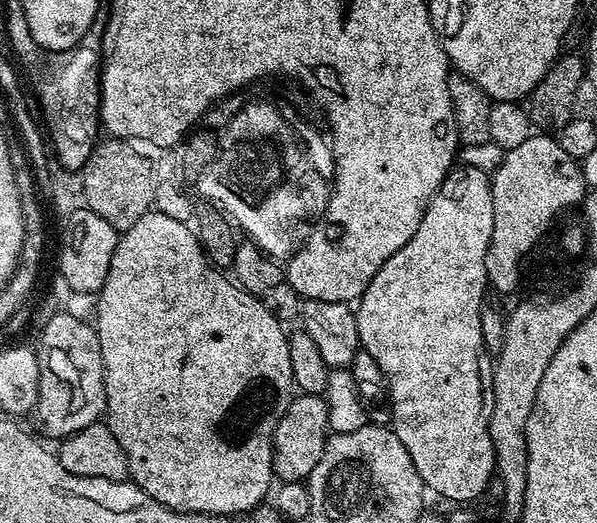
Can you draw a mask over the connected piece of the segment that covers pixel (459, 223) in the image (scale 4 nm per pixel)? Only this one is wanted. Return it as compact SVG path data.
M460 165L458 168L453 168L445 176L445 180L437 188L437 192L429 200L429 204L425 208L425 216L421 216L421 224L417 224L417 232L413 232L413 236L409 240L409 244L405 244L405 248L401 248L397 252L393 252L393 256L389 256L389 260L385 260L385 264L373 276L373 280L365 288L362 298L358 299L357 309L355 310L355 319L357 320L357 332L359 333L359 345L365 352L369 352L369 356L373 356L373 360L377 360L377 368L381 368L381 372L387 381L387 389L389 391L389 407L391 406L392 414L390 421L393 423L393 429L397 437L401 440L401 444L405 444L405 452L409 452L409 460L413 460L413 468L417 468L417 472L421 476L424 487L428 491L431 490L435 494L440 494L443 498L448 498L451 502L471 502L474 498L479 498L483 494L483 489L490 484L491 478L493 482L493 475L496 473L495 469L495 445L489 436L489 420L493 416L493 358L487 353L485 348L485 340L481 336L481 308L485 301L483 289L488 289L489 283L487 281L487 249L491 243L493 236L493 192L491 191L491 178L488 171L481 168L473 168L472 166Z

